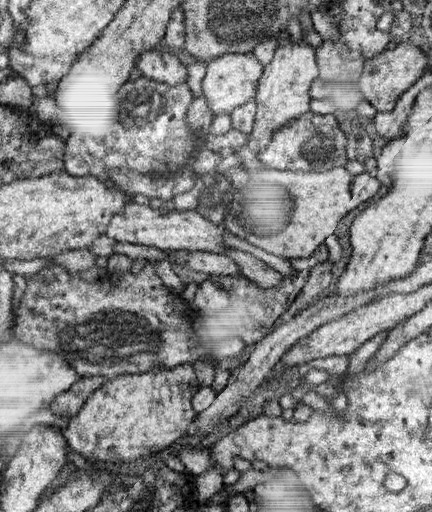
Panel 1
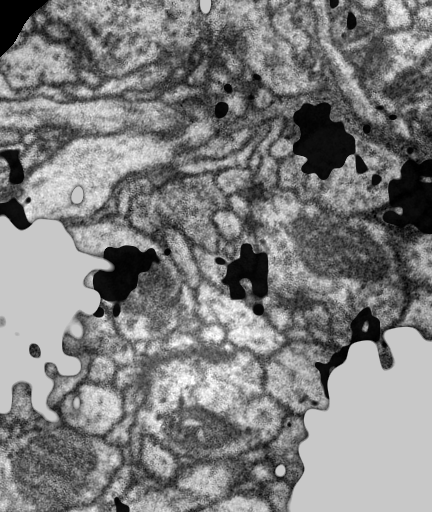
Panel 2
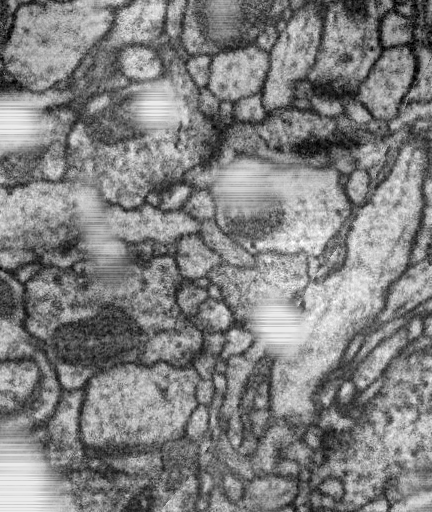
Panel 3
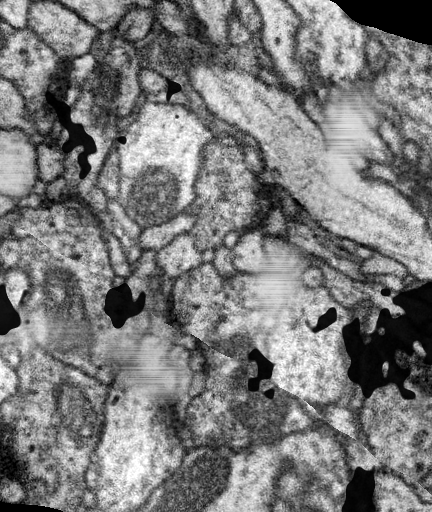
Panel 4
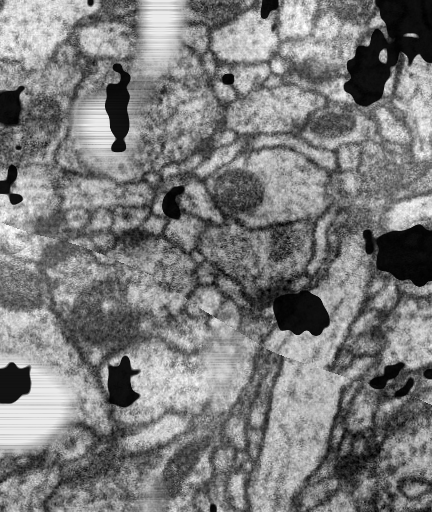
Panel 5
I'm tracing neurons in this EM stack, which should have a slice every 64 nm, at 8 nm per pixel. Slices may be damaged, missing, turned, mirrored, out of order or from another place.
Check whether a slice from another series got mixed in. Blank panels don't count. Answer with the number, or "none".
none

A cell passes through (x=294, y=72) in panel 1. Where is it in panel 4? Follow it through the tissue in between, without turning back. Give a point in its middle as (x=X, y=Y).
(x=2, y=104)

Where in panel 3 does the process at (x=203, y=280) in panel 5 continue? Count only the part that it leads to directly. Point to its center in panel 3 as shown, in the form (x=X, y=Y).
(x=190, y=297)

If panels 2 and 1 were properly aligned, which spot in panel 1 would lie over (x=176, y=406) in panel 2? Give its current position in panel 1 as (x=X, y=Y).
(x=163, y=120)

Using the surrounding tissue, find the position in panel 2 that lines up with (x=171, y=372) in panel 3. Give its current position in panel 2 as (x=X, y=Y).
(x=298, y=188)

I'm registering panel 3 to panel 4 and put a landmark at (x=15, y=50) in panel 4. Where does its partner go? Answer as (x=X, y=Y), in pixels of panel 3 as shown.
(x=353, y=44)

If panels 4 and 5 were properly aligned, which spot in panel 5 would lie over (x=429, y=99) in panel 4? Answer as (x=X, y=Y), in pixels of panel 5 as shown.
(x=426, y=446)

